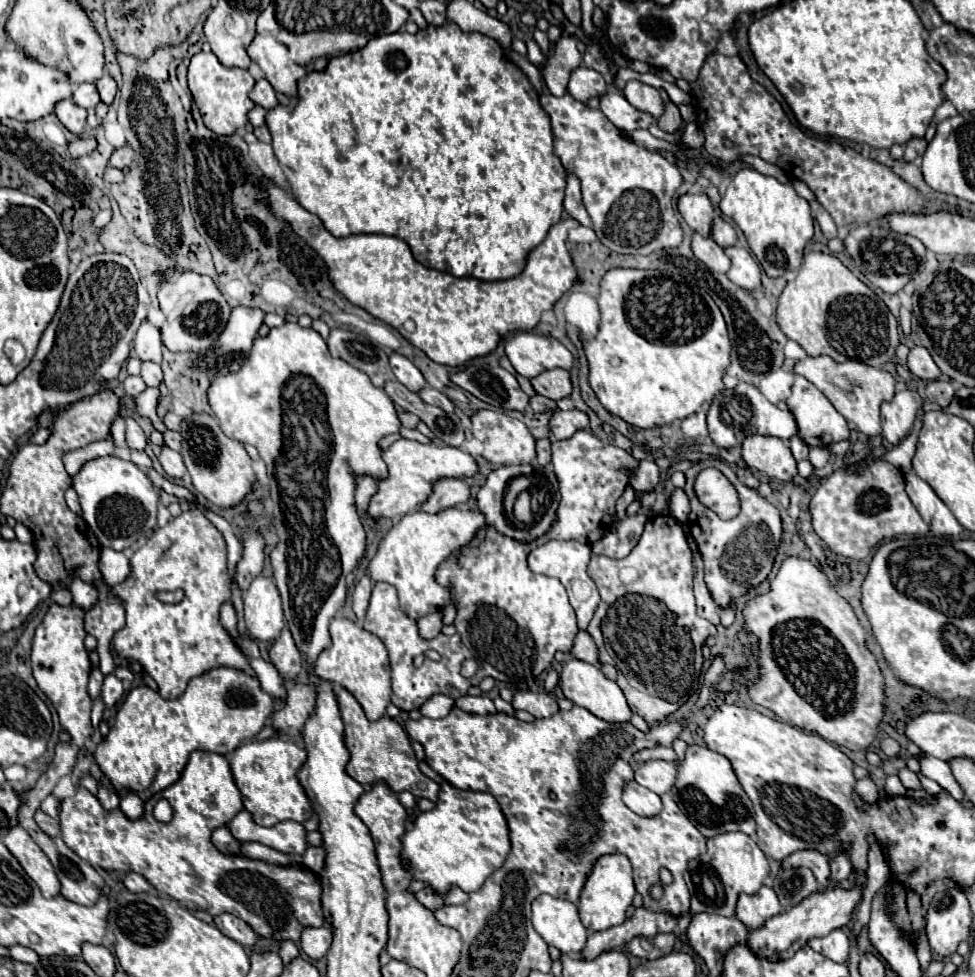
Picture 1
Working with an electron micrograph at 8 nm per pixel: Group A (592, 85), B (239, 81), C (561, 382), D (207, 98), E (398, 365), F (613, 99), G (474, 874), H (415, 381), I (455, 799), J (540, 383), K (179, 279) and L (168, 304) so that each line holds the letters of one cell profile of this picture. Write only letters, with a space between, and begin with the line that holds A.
A
B D
C J
E H
F
G I
K L

